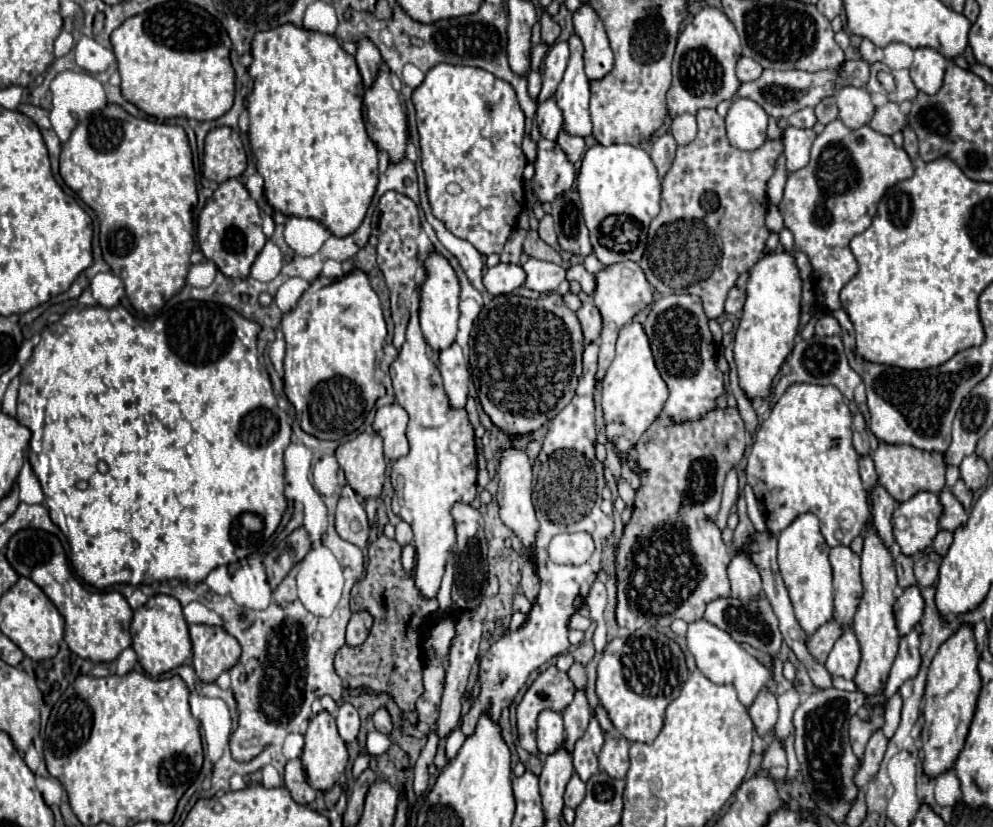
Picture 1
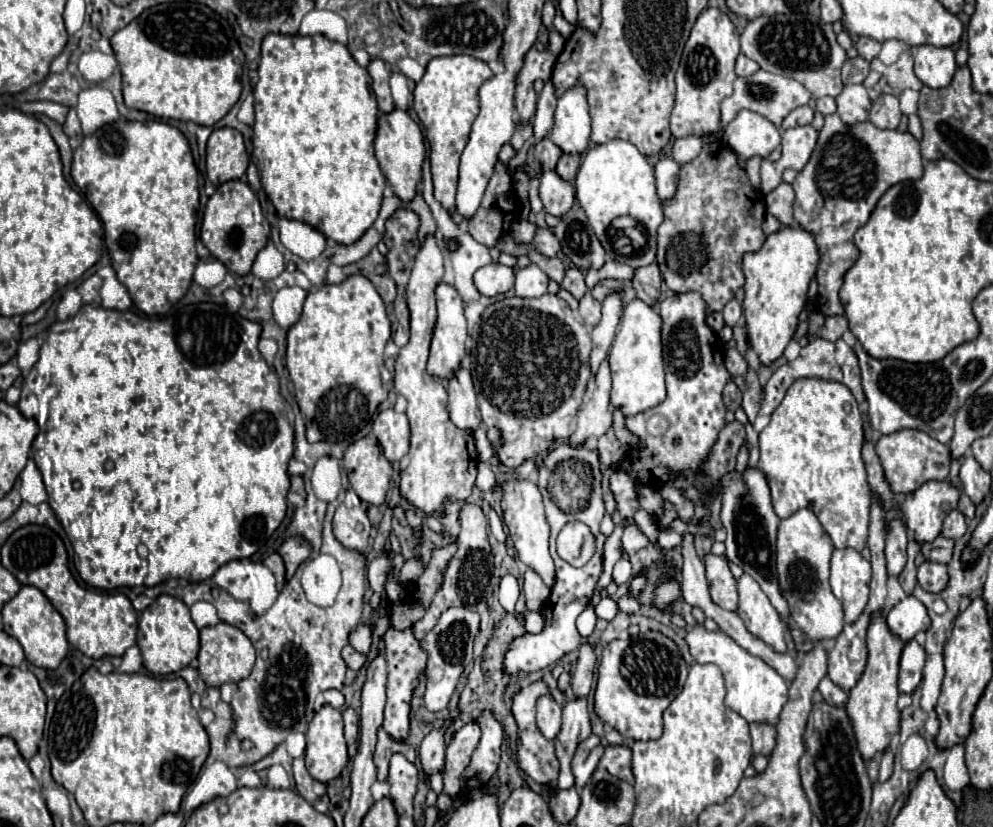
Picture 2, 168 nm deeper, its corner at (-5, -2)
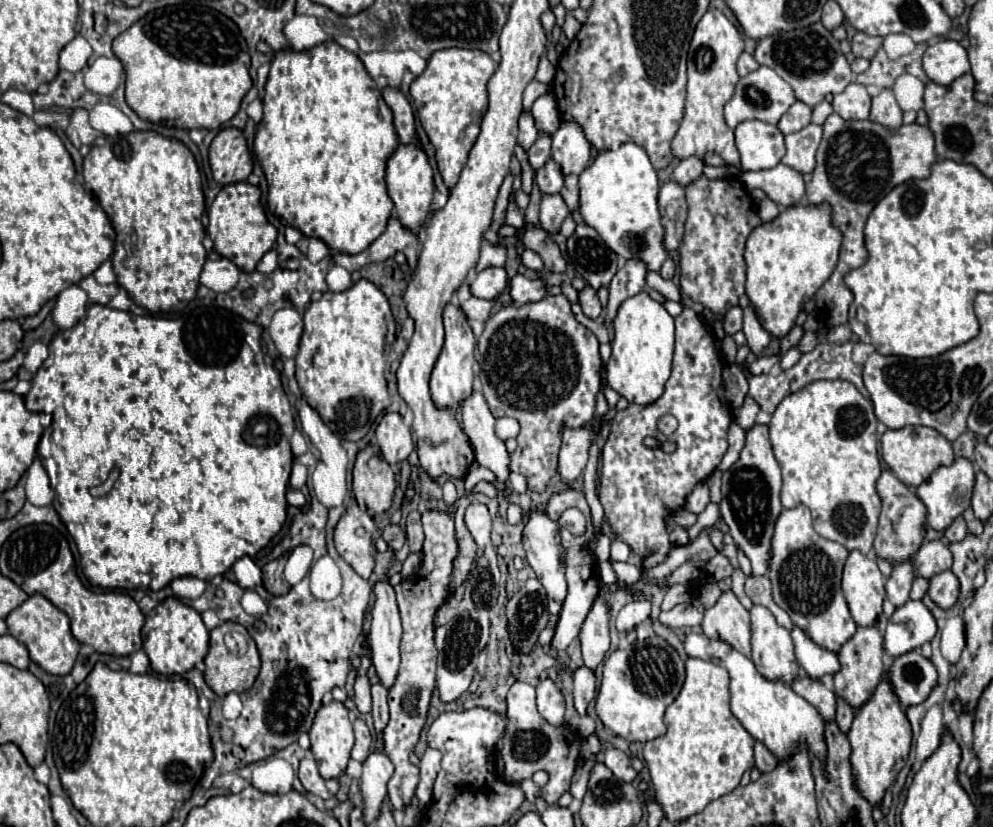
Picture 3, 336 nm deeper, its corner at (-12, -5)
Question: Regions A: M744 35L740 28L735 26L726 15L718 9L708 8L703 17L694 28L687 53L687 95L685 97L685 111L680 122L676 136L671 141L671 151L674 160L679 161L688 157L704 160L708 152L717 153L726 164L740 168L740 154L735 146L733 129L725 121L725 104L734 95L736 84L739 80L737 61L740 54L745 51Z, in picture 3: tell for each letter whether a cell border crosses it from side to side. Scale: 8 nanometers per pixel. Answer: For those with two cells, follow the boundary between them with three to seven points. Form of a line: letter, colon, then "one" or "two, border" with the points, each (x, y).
A: one

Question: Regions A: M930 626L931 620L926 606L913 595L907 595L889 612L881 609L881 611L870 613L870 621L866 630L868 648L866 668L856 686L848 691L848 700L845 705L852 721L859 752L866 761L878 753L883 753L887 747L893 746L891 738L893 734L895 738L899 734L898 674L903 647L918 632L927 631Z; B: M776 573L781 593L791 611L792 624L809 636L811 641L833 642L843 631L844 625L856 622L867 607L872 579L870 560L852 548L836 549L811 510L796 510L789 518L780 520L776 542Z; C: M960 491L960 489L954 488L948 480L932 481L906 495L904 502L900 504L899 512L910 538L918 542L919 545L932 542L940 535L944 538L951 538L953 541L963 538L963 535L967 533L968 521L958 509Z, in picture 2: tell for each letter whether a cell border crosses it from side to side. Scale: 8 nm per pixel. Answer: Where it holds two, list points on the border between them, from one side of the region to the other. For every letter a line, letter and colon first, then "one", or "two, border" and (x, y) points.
A: two, border (888, 612), (885, 615), (888, 628), (904, 643)
B: two, border (835, 548), (829, 561), (829, 587), (842, 606), (843, 620), (846, 623)
C: two, border (957, 509), (953, 509), (944, 518), (940, 531), (941, 534)

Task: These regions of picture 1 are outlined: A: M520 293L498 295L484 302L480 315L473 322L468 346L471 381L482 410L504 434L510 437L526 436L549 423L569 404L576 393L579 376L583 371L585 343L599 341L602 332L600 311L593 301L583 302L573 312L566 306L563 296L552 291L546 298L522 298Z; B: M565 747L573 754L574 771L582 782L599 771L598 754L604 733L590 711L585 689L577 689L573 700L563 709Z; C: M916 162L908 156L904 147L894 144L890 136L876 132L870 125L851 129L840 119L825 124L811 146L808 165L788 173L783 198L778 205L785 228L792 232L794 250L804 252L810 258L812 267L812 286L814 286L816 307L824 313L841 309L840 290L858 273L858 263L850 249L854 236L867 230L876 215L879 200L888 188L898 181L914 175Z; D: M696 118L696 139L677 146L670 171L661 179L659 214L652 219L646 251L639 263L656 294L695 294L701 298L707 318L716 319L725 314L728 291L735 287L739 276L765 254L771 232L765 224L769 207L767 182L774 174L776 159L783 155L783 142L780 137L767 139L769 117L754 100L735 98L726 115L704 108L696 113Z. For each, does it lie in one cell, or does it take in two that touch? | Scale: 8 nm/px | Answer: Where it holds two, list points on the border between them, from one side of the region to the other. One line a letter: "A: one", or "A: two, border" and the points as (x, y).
A: two, border (575, 312), (580, 327), (585, 342)
B: two, border (593, 716), (588, 722), (587, 728), (572, 746), (572, 751)
C: one
D: two, border (724, 116), (724, 129), (727, 140), (735, 147), (744, 150), (755, 149), (767, 139)

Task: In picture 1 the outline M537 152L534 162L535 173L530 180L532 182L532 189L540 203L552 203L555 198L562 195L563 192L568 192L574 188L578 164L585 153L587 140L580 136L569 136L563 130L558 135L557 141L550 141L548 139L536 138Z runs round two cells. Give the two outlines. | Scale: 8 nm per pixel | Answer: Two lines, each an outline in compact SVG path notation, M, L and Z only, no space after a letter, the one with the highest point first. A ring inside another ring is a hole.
M563 130L558 135L557 144L562 148L562 152L566 154L566 159L572 165L578 166L585 153L587 140L580 136L569 136Z
M536 138L535 173L530 180L540 203L552 203L555 198L574 188L578 168L566 159L557 141Z

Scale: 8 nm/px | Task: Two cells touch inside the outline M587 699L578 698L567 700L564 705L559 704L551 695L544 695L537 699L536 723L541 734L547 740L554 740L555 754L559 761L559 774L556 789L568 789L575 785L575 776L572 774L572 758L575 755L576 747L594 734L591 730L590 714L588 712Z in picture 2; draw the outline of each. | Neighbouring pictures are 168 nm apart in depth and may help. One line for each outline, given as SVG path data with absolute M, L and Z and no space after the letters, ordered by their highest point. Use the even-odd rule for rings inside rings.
M544 695L537 699L536 723L541 734L547 740L554 740L562 727L563 705L559 704L551 695Z
M578 698L567 700L563 705L562 727L555 738L555 754L559 761L559 774L556 789L568 789L575 785L572 774L572 758L576 747L594 734L591 730L590 714L587 699Z

